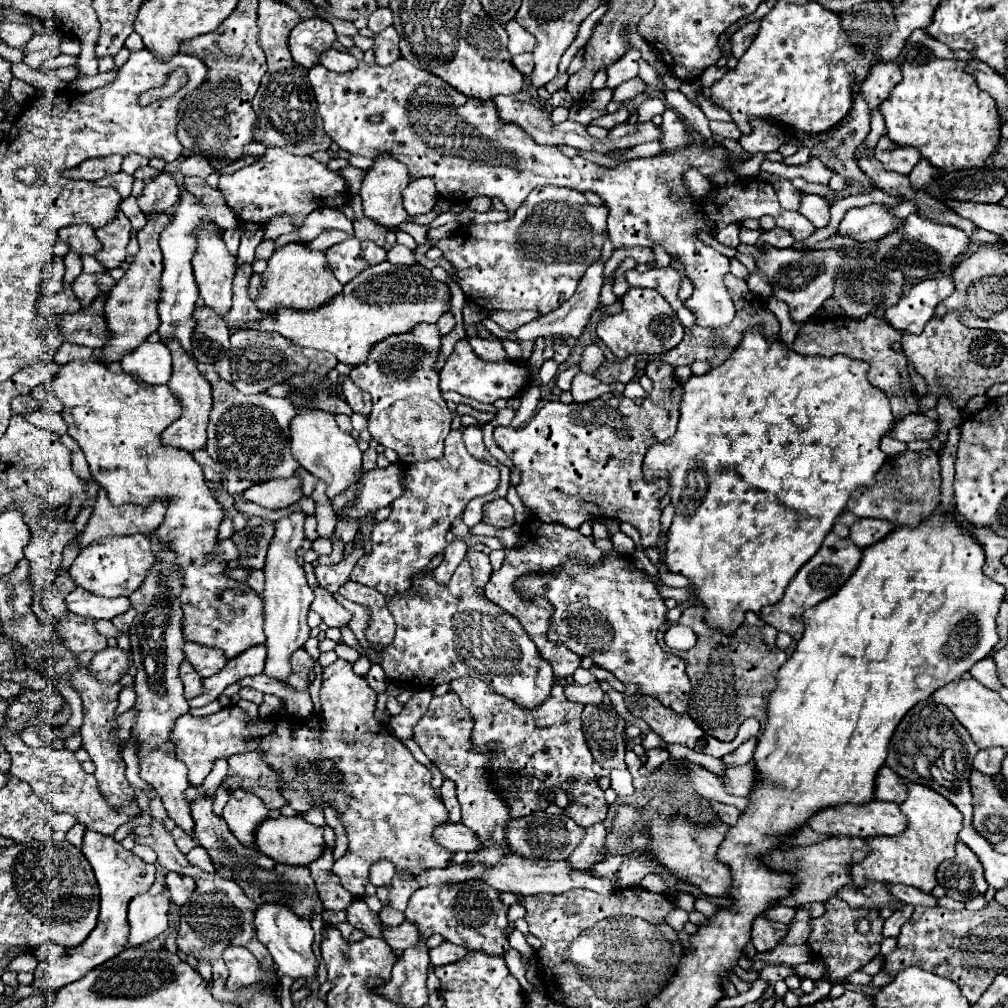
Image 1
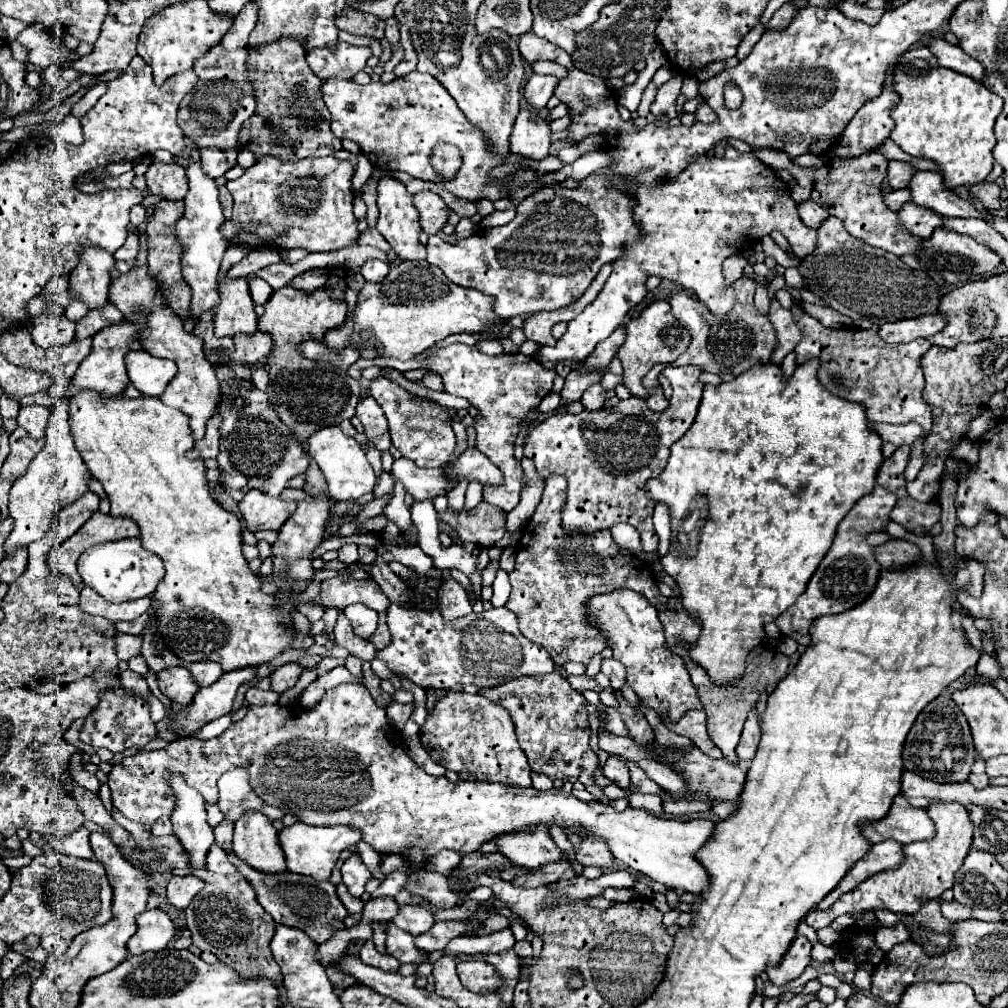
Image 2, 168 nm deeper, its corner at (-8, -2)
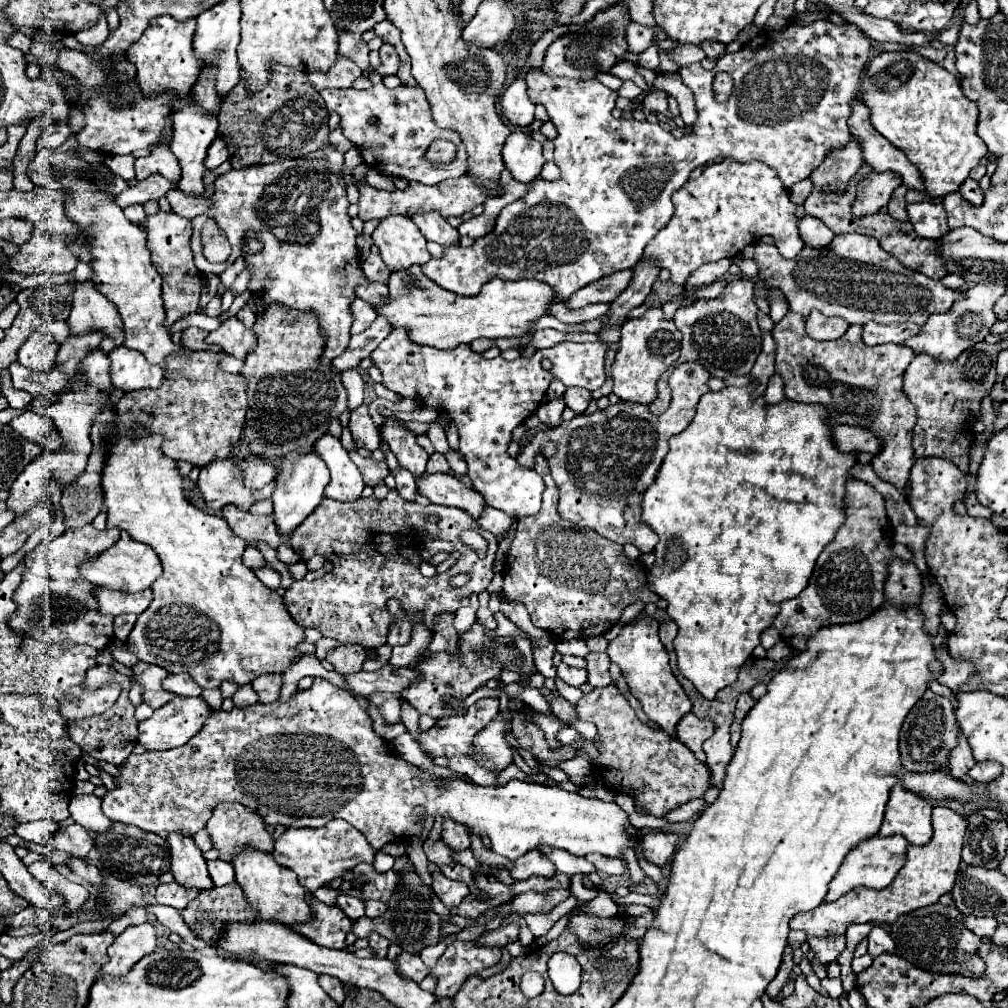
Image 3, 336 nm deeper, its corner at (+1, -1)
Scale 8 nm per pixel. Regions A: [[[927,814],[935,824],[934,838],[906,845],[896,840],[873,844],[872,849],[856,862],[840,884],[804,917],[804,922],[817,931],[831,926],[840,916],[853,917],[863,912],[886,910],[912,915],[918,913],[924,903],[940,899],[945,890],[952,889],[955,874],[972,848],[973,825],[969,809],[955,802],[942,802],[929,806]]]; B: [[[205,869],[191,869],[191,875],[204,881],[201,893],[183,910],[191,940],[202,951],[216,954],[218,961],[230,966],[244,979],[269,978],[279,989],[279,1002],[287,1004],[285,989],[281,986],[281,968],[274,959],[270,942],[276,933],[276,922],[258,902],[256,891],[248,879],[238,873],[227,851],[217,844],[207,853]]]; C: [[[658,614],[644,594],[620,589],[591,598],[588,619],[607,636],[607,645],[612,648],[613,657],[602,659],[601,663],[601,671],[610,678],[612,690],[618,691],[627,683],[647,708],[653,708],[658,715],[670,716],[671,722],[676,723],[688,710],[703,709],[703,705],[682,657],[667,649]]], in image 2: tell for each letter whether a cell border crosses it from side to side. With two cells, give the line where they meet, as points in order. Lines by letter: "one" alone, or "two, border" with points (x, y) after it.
A: two, border (903, 845), (904, 858), (896, 869), (874, 873), (844, 893), (827, 909), (816, 909)
B: two, border (205, 869), (222, 874), (237, 873)
C: two, border (612, 657), (624, 666), (627, 682)

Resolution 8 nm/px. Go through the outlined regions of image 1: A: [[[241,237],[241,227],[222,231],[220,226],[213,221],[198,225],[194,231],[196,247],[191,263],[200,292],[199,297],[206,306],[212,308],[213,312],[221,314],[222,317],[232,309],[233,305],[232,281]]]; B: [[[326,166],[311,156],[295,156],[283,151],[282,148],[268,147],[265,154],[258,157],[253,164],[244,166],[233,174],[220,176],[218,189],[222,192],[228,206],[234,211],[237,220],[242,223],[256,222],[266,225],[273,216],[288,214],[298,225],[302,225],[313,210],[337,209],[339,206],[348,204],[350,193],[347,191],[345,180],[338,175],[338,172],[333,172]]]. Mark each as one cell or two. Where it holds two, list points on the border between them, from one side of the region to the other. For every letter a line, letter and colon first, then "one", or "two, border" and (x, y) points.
A: two, border (223, 231), (221, 238), (225, 243), (226, 249), (235, 260)
B: one

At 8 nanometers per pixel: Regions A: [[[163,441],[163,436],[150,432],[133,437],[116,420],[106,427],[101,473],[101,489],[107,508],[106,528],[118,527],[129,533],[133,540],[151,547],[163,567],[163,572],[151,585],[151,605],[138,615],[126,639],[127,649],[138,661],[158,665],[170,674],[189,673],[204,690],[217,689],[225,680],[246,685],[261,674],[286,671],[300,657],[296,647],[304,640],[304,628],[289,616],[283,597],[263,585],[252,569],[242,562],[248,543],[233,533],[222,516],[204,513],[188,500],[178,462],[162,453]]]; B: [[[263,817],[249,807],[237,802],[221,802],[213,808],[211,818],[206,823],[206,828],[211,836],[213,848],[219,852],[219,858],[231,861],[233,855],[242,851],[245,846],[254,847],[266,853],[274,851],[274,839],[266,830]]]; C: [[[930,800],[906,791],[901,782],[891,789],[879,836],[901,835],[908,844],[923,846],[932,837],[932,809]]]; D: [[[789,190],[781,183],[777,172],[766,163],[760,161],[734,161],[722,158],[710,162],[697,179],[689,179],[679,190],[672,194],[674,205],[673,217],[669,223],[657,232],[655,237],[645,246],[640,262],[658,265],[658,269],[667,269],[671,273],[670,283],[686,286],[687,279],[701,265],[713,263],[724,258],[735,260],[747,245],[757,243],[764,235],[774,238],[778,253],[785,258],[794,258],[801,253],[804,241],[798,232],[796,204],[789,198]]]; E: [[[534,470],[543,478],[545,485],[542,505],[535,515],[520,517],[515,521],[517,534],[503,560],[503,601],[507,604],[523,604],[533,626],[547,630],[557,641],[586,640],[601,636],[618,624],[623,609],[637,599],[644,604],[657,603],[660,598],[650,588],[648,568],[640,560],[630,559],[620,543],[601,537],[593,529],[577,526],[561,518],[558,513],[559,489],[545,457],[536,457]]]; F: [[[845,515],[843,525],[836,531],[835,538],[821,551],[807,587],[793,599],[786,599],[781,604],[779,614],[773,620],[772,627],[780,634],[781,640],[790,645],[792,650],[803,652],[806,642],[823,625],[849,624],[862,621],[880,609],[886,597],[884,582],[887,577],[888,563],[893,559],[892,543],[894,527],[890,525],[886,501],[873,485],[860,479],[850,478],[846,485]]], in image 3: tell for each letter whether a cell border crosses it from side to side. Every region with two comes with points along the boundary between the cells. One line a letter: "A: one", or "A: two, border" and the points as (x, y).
A: one
B: one
C: one
D: one
E: one
F: one

